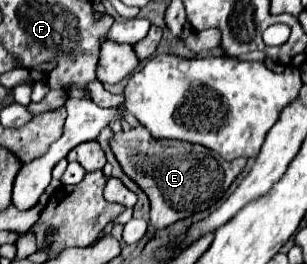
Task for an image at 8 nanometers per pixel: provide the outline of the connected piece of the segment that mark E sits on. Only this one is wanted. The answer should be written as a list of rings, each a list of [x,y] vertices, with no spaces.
[[[145,127],[115,133],[111,147],[123,171],[147,193],[151,201],[151,225],[155,229],[163,229],[215,205],[247,163],[245,157],[225,161],[215,151],[193,143],[153,139]]]

